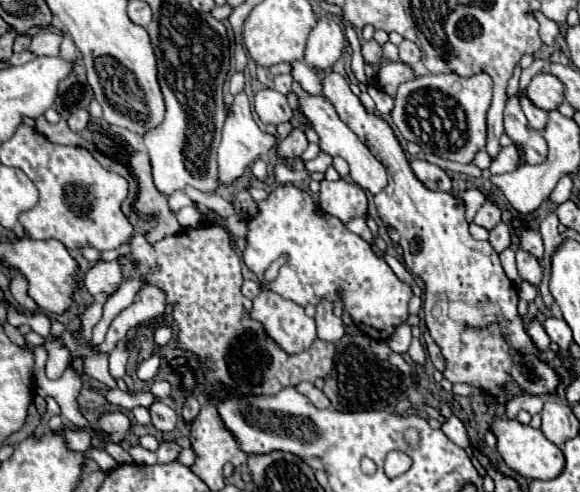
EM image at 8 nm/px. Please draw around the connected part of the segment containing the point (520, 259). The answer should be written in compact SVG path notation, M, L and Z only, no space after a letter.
M518 249L516 251L516 267L518 267L518 275L522 277L522 281L528 281L534 287L538 287L544 269L542 269L542 265L540 265L540 261L536 257L532 257L524 249Z

